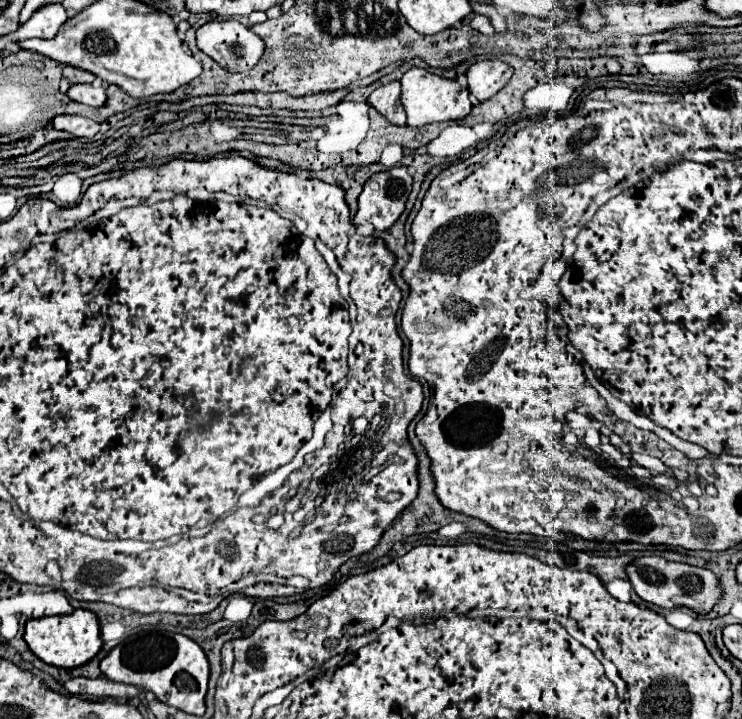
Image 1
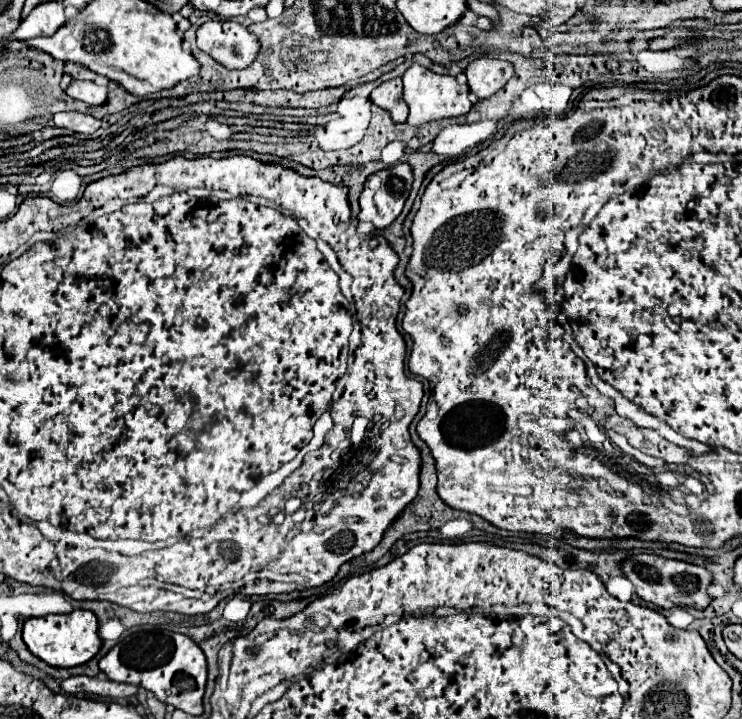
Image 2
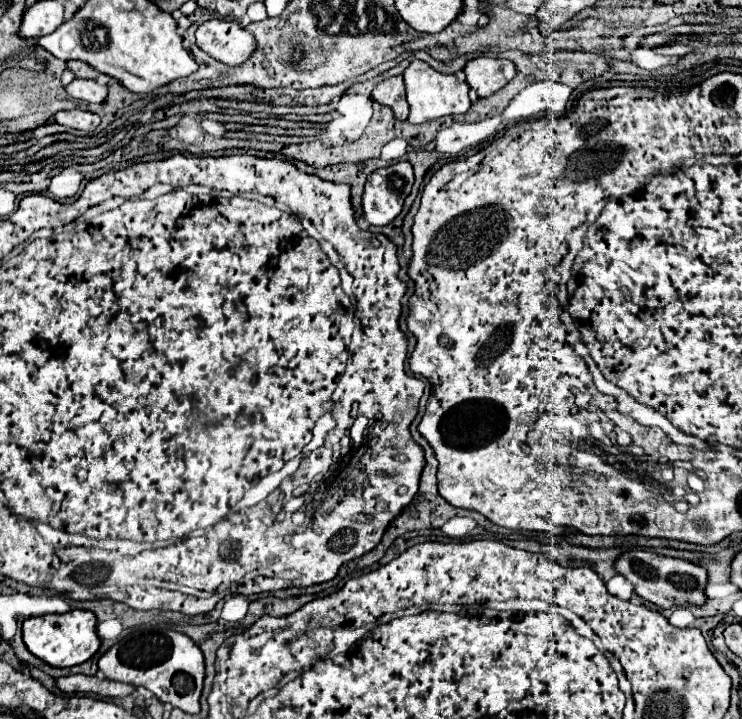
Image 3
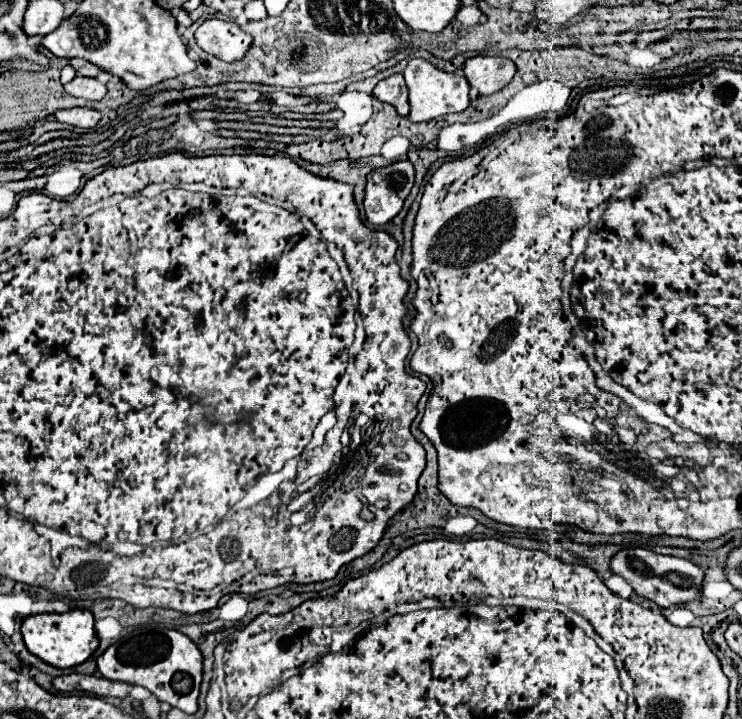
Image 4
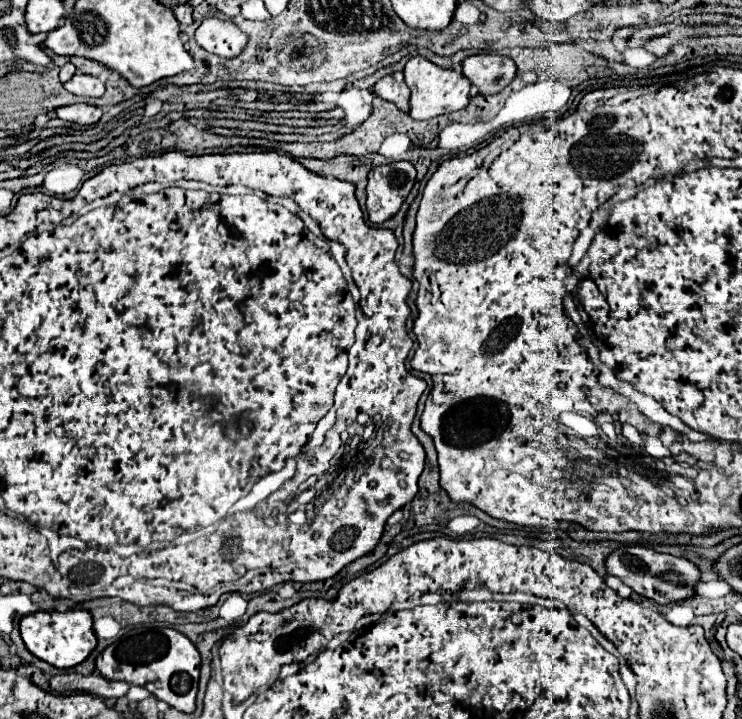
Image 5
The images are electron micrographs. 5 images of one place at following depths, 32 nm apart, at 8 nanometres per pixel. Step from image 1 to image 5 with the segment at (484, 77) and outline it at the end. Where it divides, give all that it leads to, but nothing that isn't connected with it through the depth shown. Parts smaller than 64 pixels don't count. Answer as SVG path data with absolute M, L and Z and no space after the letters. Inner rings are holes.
M498 54L468 56L462 62L462 70L480 94L498 94L516 76L516 64L510 58Z

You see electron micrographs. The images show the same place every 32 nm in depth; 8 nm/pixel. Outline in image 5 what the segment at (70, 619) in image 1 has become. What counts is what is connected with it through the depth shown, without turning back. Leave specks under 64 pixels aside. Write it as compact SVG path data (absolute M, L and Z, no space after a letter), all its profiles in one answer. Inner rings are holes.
M68 610L68 612L36 612L24 616L20 622L20 634L26 648L40 660L56 668L72 668L84 662L96 648L98 640L92 628L92 616L88 610Z

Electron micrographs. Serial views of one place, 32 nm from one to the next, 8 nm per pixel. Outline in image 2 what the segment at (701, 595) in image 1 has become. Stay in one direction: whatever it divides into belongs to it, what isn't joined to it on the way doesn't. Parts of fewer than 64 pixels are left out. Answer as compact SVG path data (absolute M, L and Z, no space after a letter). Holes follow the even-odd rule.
M636 554L622 564L622 572L634 584L636 594L642 600L652 602L660 608L690 606L696 610L706 610L712 602L712 596L708 594L708 588L712 584L712 574L702 566L694 566L680 560L666 560L656 554Z

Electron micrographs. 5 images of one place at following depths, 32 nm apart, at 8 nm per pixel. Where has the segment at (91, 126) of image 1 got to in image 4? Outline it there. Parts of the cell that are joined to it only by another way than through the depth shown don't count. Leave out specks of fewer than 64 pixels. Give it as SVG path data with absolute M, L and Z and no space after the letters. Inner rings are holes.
M70 108L70 110L58 110L54 114L58 122L82 128L82 130L94 130L100 122L100 112L90 108Z

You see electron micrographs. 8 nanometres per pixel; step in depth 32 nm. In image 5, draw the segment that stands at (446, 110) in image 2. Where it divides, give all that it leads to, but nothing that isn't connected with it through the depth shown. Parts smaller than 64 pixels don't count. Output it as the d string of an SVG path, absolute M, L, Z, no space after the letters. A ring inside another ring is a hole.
M414 56L406 62L404 78L410 88L410 112L408 114L414 120L430 120L434 116L456 112L456 110L462 110L468 106L470 82L464 74L460 74L456 70L444 70L422 56Z

